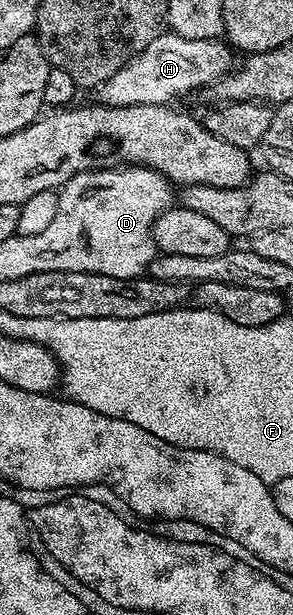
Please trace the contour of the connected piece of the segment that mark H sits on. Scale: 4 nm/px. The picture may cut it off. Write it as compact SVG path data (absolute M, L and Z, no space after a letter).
M164 31L160 37L153 39L153 43L149 43L149 47L129 59L129 63L125 63L117 75L99 86L98 100L113 107L165 105L174 102L174 97L183 97L206 85L214 86L232 68L230 52L232 50L219 39L185 39L176 33Z

